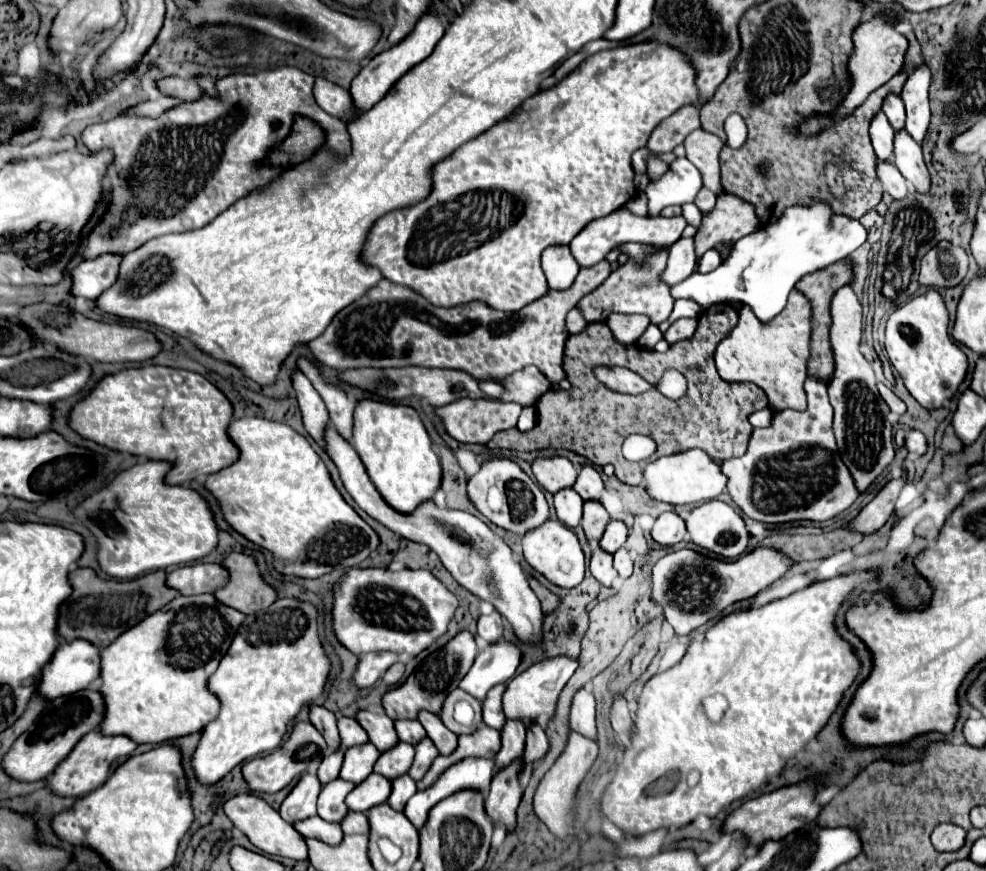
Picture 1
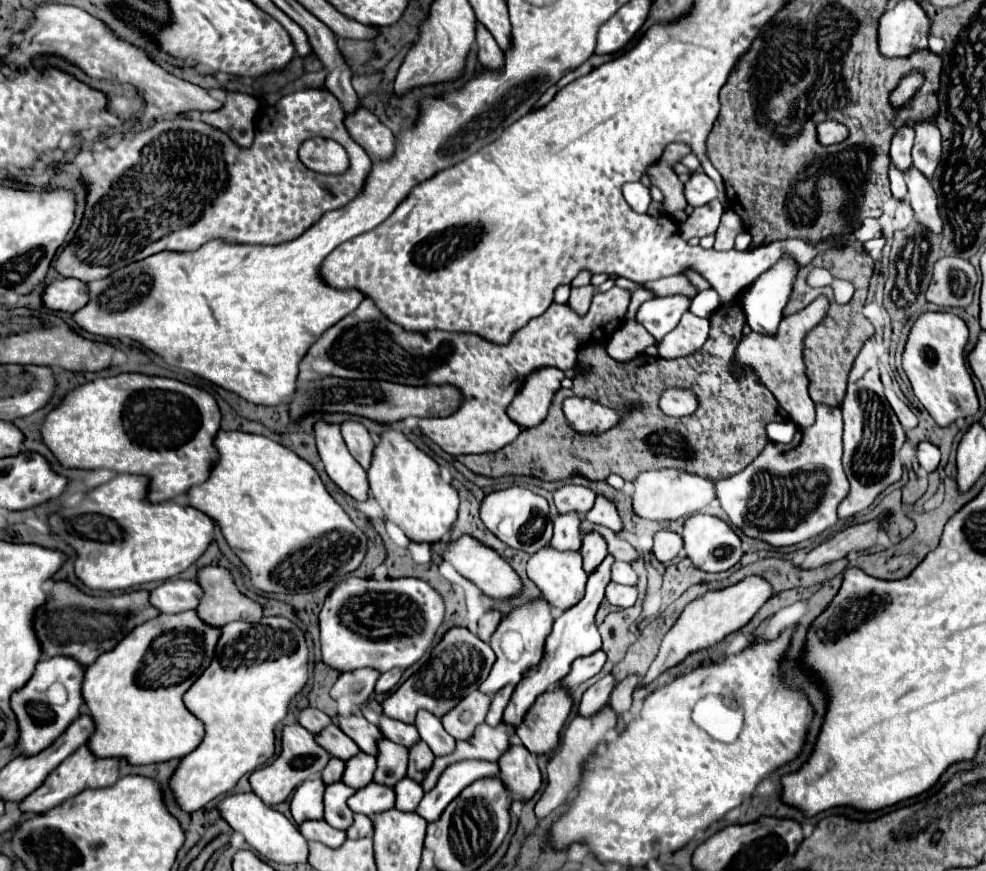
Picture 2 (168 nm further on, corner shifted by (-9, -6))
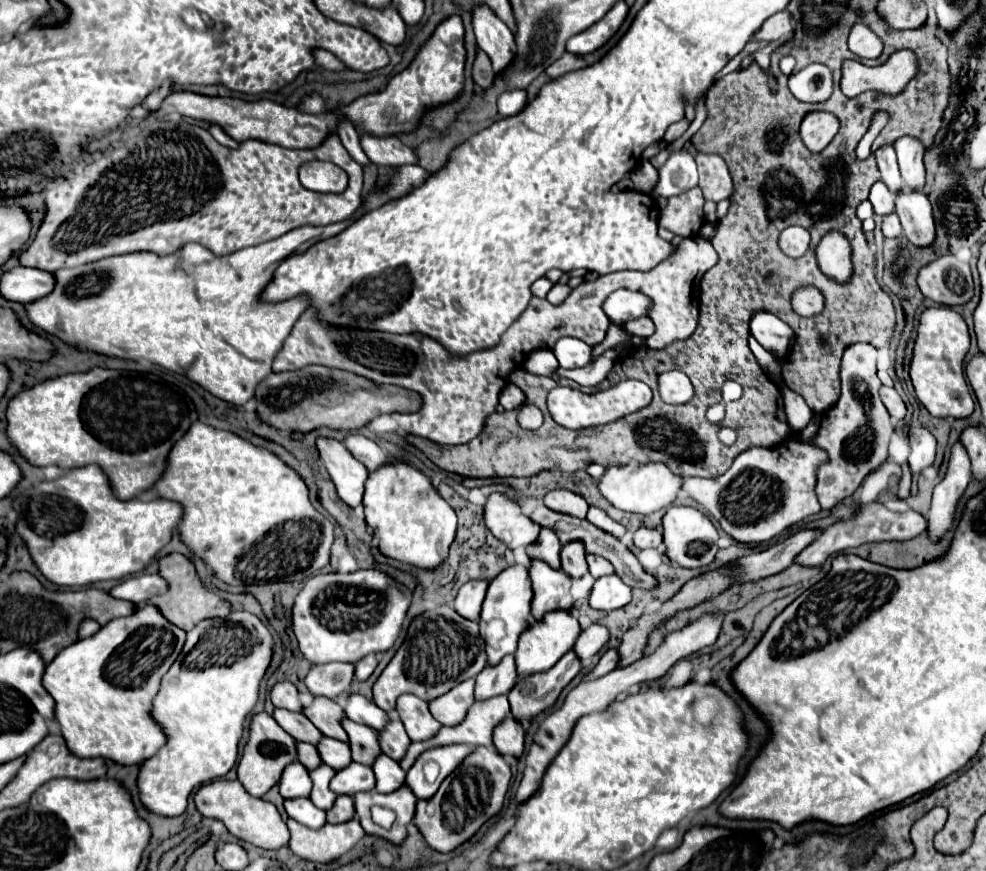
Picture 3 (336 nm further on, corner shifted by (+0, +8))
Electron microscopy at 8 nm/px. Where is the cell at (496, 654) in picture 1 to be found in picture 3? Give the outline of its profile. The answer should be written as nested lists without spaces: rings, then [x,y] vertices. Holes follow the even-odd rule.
[[[512,565],[512,569],[504,569],[496,581],[490,583],[486,599],[482,603],[482,617],[480,617],[480,635],[486,641],[488,665],[500,663],[504,655],[516,653],[516,641],[520,633],[526,629],[530,619],[530,601],[532,601],[532,587],[528,569],[524,565]]]

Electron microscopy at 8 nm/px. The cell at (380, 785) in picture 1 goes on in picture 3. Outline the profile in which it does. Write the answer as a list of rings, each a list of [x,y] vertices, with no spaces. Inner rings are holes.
[[[352,763],[342,771],[336,771],[336,777],[332,777],[330,781],[330,789],[336,795],[356,795],[360,791],[372,791],[374,785],[374,771],[360,763]]]

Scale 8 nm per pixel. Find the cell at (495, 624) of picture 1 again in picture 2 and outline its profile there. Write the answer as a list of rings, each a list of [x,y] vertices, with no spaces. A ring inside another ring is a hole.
[[[489,611],[489,613],[485,613],[481,619],[479,619],[479,637],[485,641],[485,643],[489,643],[489,639],[491,639],[491,635],[493,635],[493,631],[499,627],[499,623],[501,623],[501,613],[499,611]]]

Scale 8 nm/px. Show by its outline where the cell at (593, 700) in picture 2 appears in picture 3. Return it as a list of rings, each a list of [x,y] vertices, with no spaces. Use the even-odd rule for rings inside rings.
[[[608,649],[608,651],[600,657],[598,665],[596,665],[596,667],[584,677],[584,681],[588,681],[588,679],[596,679],[596,677],[602,677],[602,675],[614,671],[614,669],[618,667],[618,661],[620,661],[618,651],[616,651],[616,649]]]

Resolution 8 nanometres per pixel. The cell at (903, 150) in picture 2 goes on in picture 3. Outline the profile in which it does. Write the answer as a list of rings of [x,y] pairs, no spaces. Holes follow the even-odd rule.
[[[888,145],[888,147],[878,149],[876,151],[876,161],[878,161],[878,169],[880,169],[880,177],[882,177],[884,185],[892,193],[900,193],[904,183],[902,183],[902,177],[900,177],[900,169],[898,169],[894,147]]]

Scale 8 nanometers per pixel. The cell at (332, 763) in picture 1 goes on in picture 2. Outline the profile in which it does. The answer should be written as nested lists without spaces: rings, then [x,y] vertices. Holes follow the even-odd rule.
[[[331,757],[331,761],[329,761],[327,767],[323,769],[323,783],[325,783],[325,785],[331,785],[331,783],[341,781],[343,771],[345,771],[345,761],[341,761],[341,759],[337,759],[337,757]]]

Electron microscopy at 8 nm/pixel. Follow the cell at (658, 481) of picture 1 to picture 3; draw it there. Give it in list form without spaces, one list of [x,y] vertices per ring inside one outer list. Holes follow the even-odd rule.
[[[630,461],[628,465],[622,467],[608,467],[604,475],[598,479],[598,489],[608,503],[612,503],[620,511],[628,513],[640,513],[640,515],[650,515],[662,507],[672,505],[676,499],[678,491],[682,487],[682,477],[674,475],[664,463],[638,463]]]

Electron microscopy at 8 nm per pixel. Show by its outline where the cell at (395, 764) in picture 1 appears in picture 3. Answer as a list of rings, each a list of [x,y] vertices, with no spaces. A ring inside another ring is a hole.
[[[344,719],[344,731],[348,733],[348,745],[352,749],[352,761],[362,765],[372,765],[374,759],[382,753],[378,745],[378,731],[368,725],[360,725],[354,721]]]

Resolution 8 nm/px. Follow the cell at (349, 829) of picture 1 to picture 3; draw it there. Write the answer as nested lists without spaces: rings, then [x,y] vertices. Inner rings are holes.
[[[350,795],[336,797],[332,809],[326,811],[326,821],[328,823],[344,823],[354,817],[354,799]]]

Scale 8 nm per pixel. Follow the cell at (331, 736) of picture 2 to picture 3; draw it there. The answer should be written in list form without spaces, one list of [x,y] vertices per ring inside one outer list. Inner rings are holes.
[[[274,709],[272,717],[276,717],[276,723],[296,741],[306,741],[316,745],[322,739],[322,733],[302,715],[302,713],[292,713],[288,709]]]

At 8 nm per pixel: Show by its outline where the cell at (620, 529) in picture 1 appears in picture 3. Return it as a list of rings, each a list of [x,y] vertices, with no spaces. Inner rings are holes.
[[[572,611],[548,613],[542,621],[534,623],[520,635],[520,643],[518,643],[518,651],[516,651],[518,673],[538,673],[538,671],[550,669],[566,651],[572,649],[578,635],[580,635],[580,625]]]

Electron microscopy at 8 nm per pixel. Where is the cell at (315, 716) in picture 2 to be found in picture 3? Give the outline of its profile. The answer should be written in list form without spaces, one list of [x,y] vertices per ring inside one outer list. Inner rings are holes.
[[[282,681],[282,683],[276,683],[270,691],[270,701],[274,703],[274,707],[284,707],[288,711],[300,711],[302,705],[298,701],[298,691],[292,683],[288,681]]]

